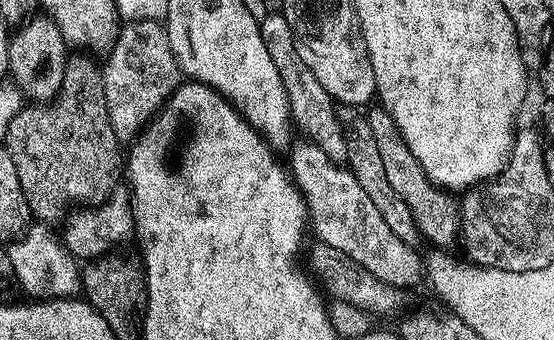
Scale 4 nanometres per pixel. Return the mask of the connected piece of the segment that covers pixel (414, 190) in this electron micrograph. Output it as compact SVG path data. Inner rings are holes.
M382 107L375 108L367 110L368 126L370 135L374 135L378 143L378 152L390 187L394 187L394 195L398 195L398 199L403 199L406 207L410 207L410 215L414 215L418 231L425 238L429 237L433 246L448 247L448 244L458 237L458 205L453 194L434 184L422 169L422 163L414 159L414 151L406 147L406 139L402 139L402 131L398 131L398 123L394 123L390 111Z

